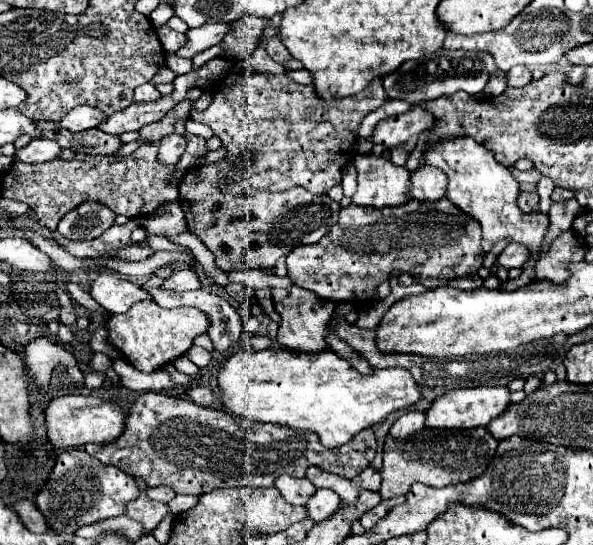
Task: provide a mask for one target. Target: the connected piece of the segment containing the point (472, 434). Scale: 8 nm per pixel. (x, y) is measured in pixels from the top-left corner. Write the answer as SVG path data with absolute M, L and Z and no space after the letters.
M421 429L407 439L393 439L391 435L385 437L383 447L383 467L381 467L381 489L377 491L381 499L407 495L413 483L425 483L429 487L447 487L455 483L467 483L479 477L489 461L493 459L497 449L495 437L483 429Z

